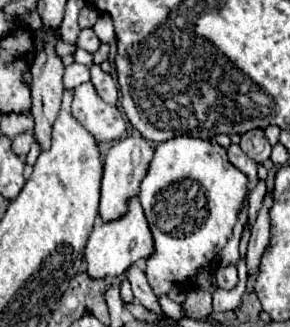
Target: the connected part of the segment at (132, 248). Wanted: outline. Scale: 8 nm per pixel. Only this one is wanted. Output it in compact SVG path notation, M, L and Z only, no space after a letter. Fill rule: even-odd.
M138 197L128 199L128 213L116 221L104 221L96 219L94 229L88 237L88 245L84 251L84 257L88 261L88 275L92 279L102 279L102 277L116 277L122 275L130 265L134 265L138 259L148 259L154 253L154 239L148 229L148 221L144 217L144 209L140 205Z

